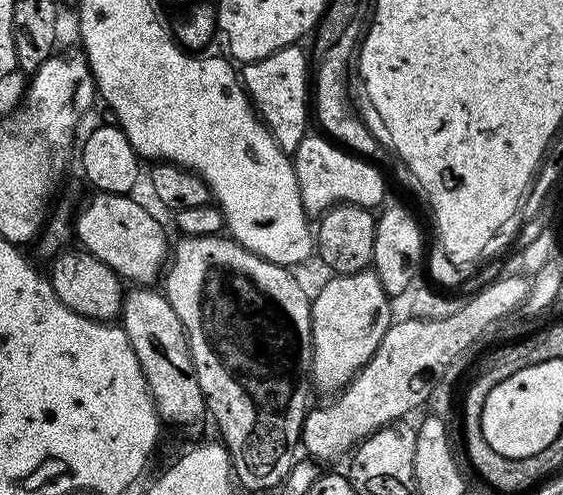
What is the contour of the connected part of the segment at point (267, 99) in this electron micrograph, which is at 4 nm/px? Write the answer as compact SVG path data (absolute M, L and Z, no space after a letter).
M298 44L287 45L265 59L244 64L241 69L243 87L255 112L288 155L294 154L301 139L309 133L309 69L307 73L307 57L299 48Z

